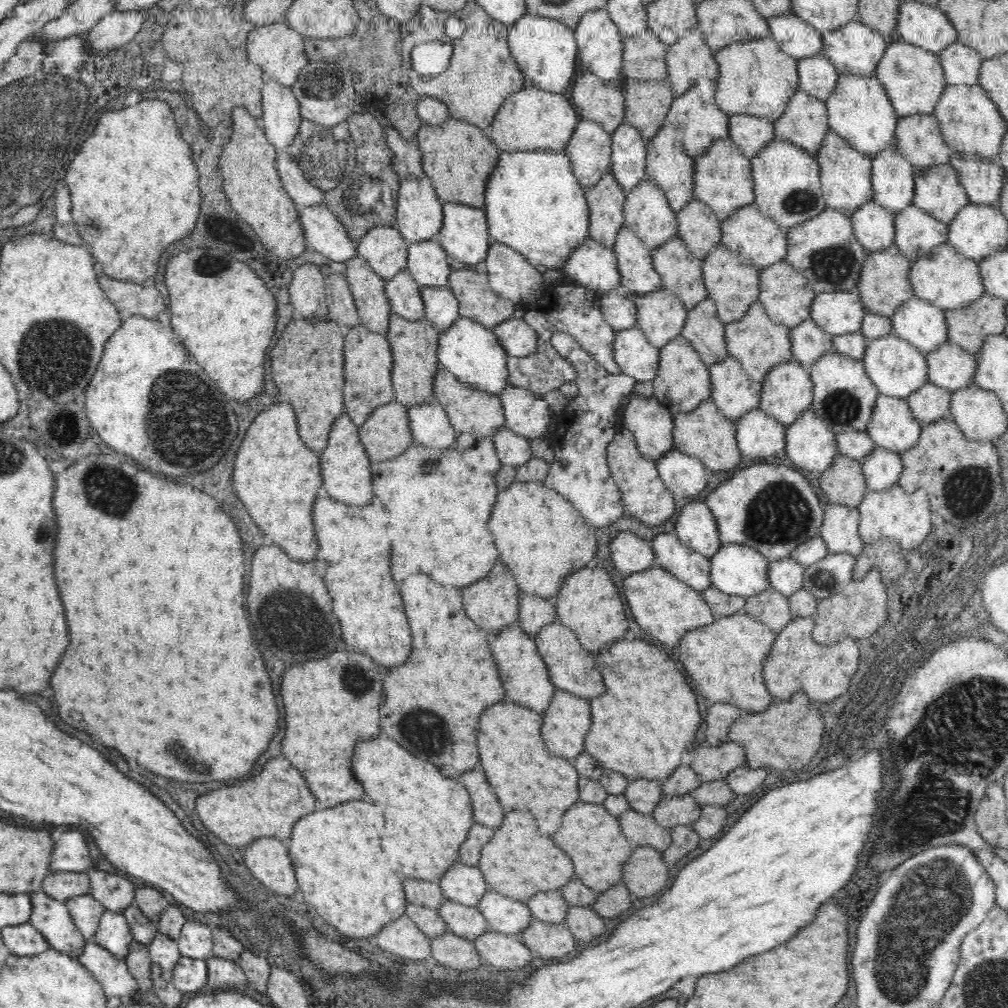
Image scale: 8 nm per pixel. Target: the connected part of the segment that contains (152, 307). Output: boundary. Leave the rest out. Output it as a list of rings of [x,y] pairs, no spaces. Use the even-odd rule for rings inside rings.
[[[100,275],[97,281],[107,297],[118,310],[121,320],[132,315],[140,315],[149,319],[157,318],[167,307],[160,292],[152,286],[144,286],[134,282],[116,281],[108,275]]]

